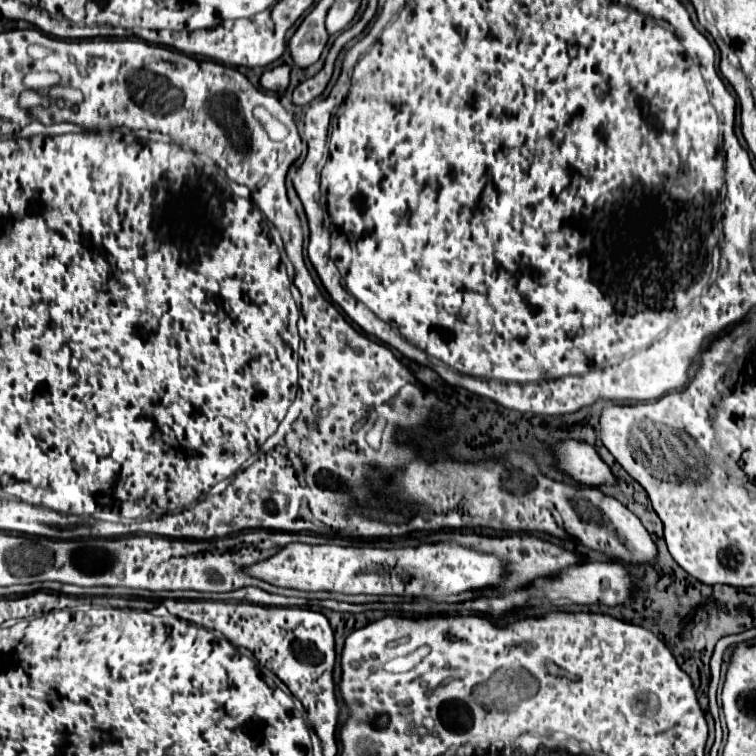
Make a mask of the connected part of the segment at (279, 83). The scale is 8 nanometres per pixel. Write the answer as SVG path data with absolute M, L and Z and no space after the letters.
M286 63L266 69L260 77L260 85L266 91L284 91L288 87L288 81L290 81L290 65Z

